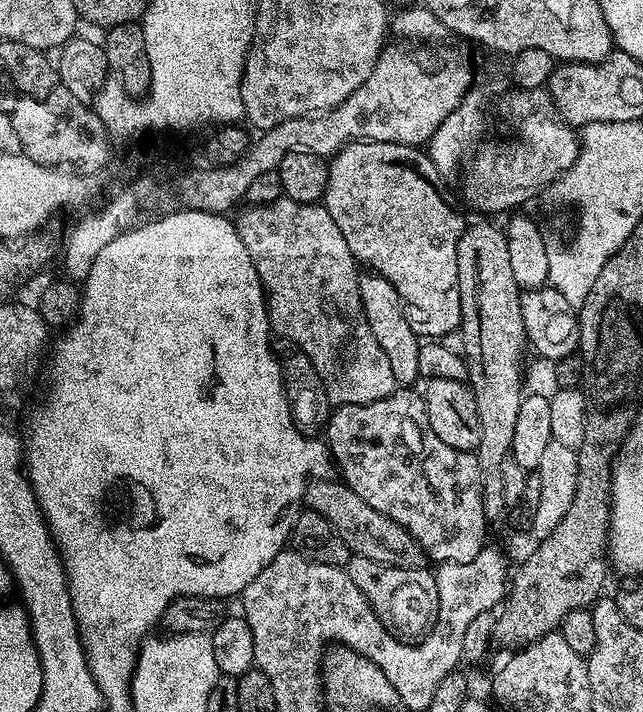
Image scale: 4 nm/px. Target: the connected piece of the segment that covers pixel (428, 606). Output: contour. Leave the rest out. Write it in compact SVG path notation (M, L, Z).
M352 556L346 565L346 571L354 586L358 586L360 593L368 600L376 617L397 637L419 637L436 623L436 615L440 609L438 586L435 575L427 567L389 568L370 558Z

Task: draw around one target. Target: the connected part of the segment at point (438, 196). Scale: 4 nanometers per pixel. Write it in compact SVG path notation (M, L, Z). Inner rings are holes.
M377 140L353 142L345 144L339 152L331 157L328 165L328 181L326 182L326 190L322 201L325 210L330 214L330 218L334 218L334 222L338 222L338 230L342 230L342 238L346 238L346 246L350 246L356 261L363 267L365 264L368 267L365 269L371 270L375 275L386 278L386 282L390 282L390 286L394 286L394 290L398 290L398 294L404 299L404 303L409 309L417 308L428 319L415 325L416 335L421 338L444 338L447 332L453 331L455 333L460 326L458 242L461 234L464 233L466 220L463 220L456 213L455 206L444 197L444 192L440 189L444 182L446 182L445 177L435 168L429 153L419 147L410 144L378 142Z

